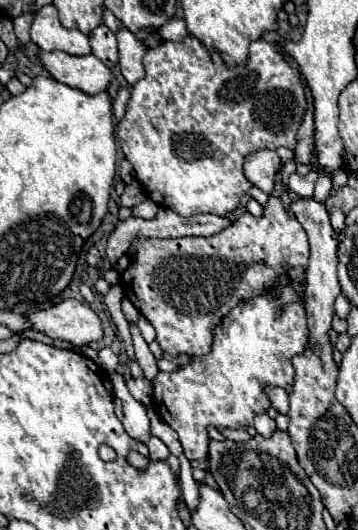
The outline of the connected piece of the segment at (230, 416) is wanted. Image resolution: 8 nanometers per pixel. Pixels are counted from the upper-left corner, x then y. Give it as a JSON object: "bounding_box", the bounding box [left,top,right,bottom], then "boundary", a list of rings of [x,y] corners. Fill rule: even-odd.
{"bounding_box":[153,274,309,460],"boundary":[[[287,274],[277,278],[277,286],[271,288],[267,294],[259,294],[251,300],[239,302],[215,328],[211,352],[193,358],[187,368],[179,372],[159,372],[153,380],[153,408],[155,412],[179,434],[183,444],[185,456],[189,460],[203,460],[207,458],[207,426],[221,428],[247,428],[253,422],[253,414],[267,412],[269,398],[263,392],[265,384],[281,386],[291,392],[293,386],[293,364],[291,358],[303,354],[309,344],[309,328],[307,328],[307,312],[303,302],[303,288],[305,282],[293,282]]]}

